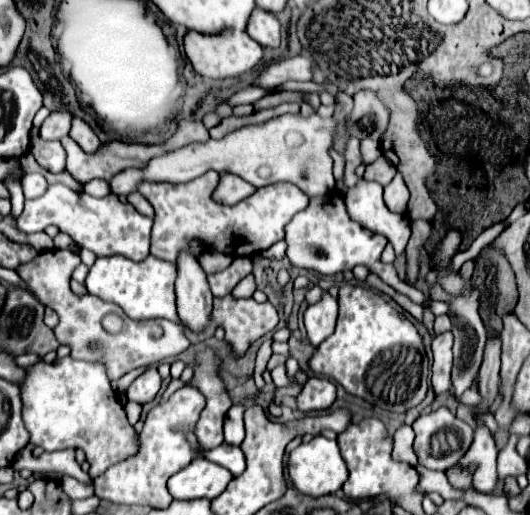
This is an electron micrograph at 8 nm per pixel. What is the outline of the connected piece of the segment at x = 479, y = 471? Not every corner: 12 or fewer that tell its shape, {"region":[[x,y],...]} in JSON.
{"region":[[486,426],[458,464],[478,464],[474,486],[490,492],[498,478],[498,450]]}

